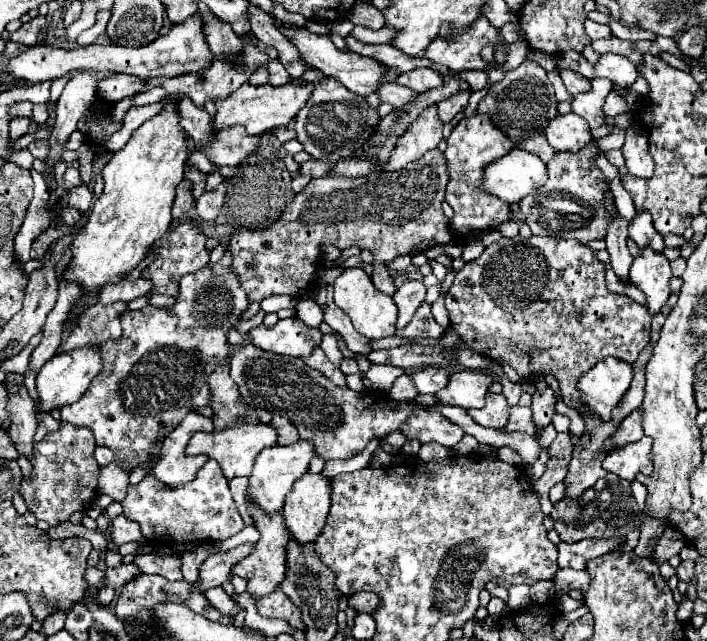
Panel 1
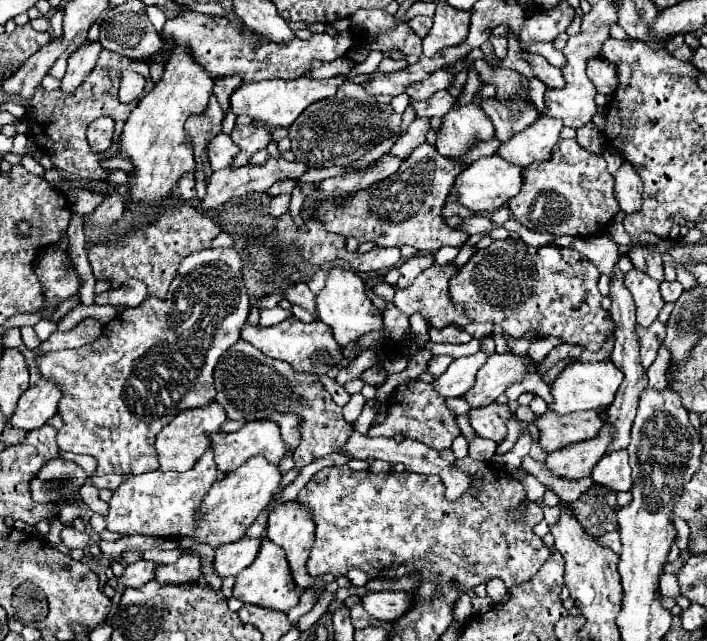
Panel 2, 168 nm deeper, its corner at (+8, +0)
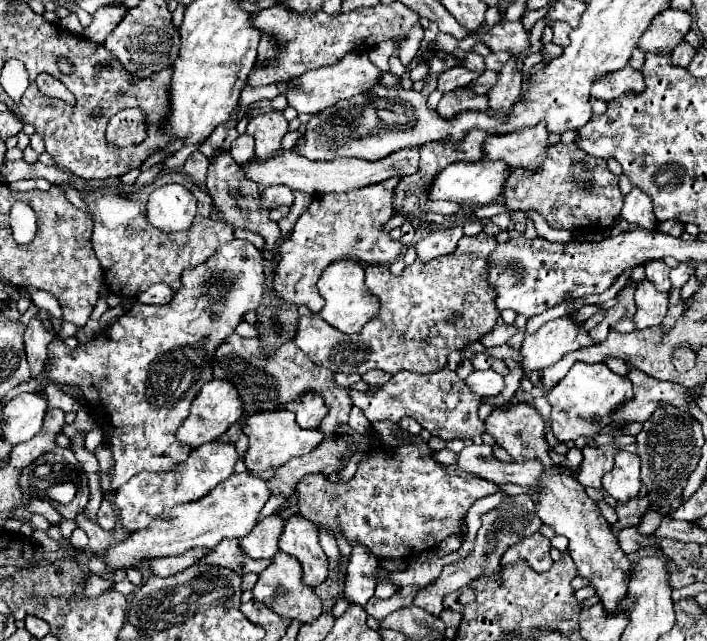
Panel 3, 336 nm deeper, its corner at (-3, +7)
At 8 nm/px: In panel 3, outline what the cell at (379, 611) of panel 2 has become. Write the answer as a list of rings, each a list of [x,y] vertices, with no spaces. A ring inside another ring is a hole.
[[[505,495],[503,503],[499,507],[481,515],[481,529],[477,531],[477,537],[475,537],[477,543],[475,543],[473,551],[465,559],[447,565],[435,583],[427,585],[425,589],[421,589],[417,593],[413,603],[431,615],[439,615],[443,611],[443,597],[447,593],[453,593],[453,591],[469,585],[479,575],[491,575],[491,573],[499,571],[501,557],[507,551],[507,547],[519,543],[525,537],[531,537],[533,533],[537,533],[539,527],[541,527],[541,519],[539,519],[539,515],[535,511],[535,503],[531,501],[529,495],[509,495],[509,497]]]

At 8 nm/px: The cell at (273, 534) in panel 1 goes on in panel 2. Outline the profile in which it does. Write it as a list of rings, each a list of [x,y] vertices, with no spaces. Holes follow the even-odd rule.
[[[262,538],[260,554],[256,556],[256,562],[252,562],[252,566],[244,568],[236,576],[232,596],[254,606],[264,606],[264,608],[282,610],[282,612],[288,612],[290,608],[294,608],[300,600],[300,592],[296,592],[296,584],[292,582],[288,560],[284,558],[284,550],[280,550],[280,546],[276,546],[274,542],[268,542],[268,538]]]

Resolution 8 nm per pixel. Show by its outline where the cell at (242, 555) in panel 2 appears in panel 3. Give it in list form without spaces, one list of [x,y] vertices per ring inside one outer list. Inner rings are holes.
[[[271,515],[255,525],[255,531],[247,535],[247,539],[241,539],[241,549],[253,557],[253,559],[271,559],[279,549],[277,541],[283,533],[283,523],[279,515]]]

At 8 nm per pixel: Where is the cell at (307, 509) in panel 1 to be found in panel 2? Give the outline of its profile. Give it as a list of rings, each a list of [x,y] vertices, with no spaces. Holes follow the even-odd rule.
[[[284,502],[276,508],[272,508],[270,516],[268,516],[268,538],[278,544],[280,548],[284,548],[286,558],[290,562],[290,570],[292,570],[292,578],[296,582],[296,586],[300,590],[306,590],[314,584],[314,578],[306,572],[306,560],[310,556],[310,548],[314,544],[314,536],[316,536],[316,526],[312,522],[312,514],[308,514],[306,506],[300,506],[300,502]]]

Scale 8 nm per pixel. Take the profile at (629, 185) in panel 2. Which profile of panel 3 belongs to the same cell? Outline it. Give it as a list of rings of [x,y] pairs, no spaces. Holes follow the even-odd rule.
[[[637,187],[625,197],[621,217],[631,225],[639,225],[641,229],[649,229],[649,231],[653,231],[653,227],[657,225],[651,199]]]

